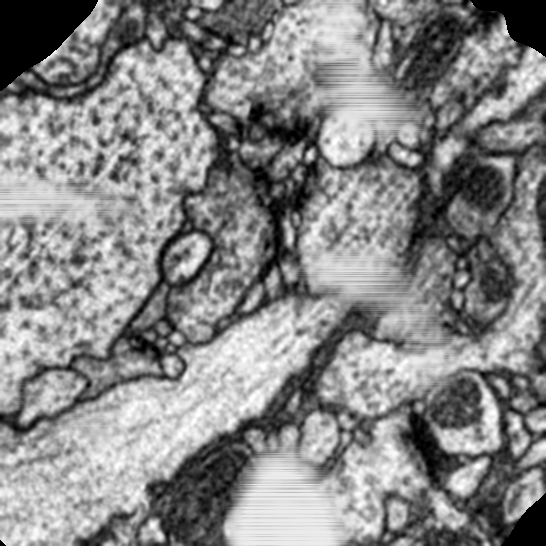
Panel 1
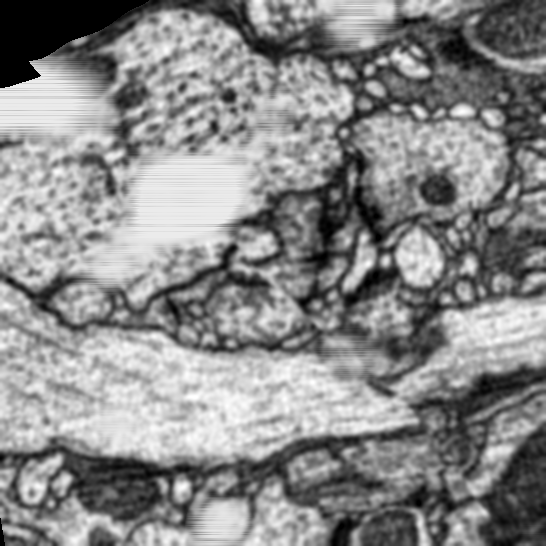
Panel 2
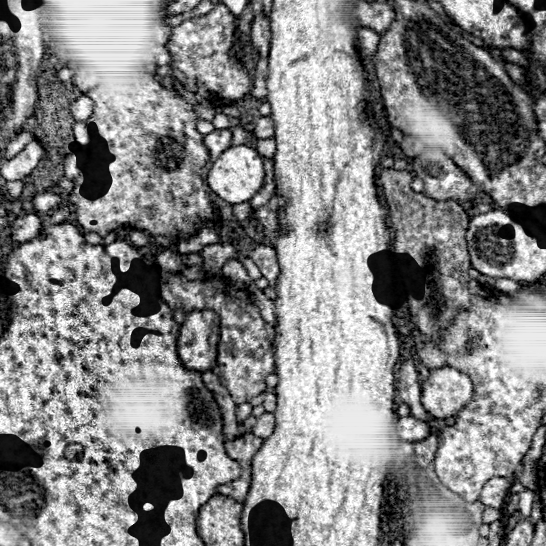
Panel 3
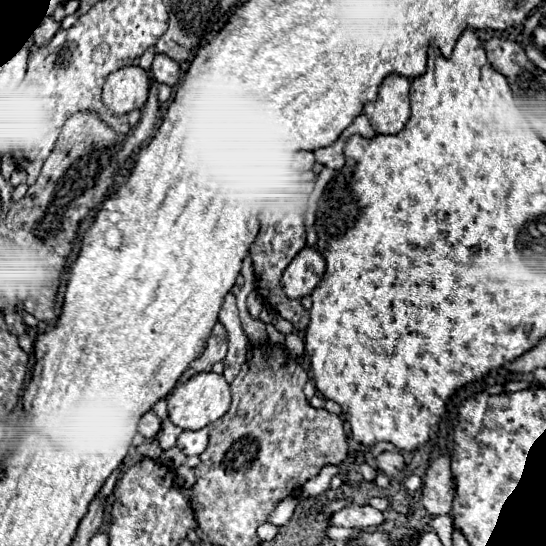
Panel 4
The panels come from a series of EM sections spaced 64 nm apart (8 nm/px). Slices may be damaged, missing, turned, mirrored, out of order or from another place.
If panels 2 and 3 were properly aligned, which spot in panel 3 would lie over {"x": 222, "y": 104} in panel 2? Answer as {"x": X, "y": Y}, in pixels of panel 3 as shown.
{"x": 63, "y": 362}

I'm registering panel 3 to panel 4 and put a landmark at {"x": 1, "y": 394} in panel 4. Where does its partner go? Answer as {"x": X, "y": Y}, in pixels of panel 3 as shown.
{"x": 397, "y": 66}

